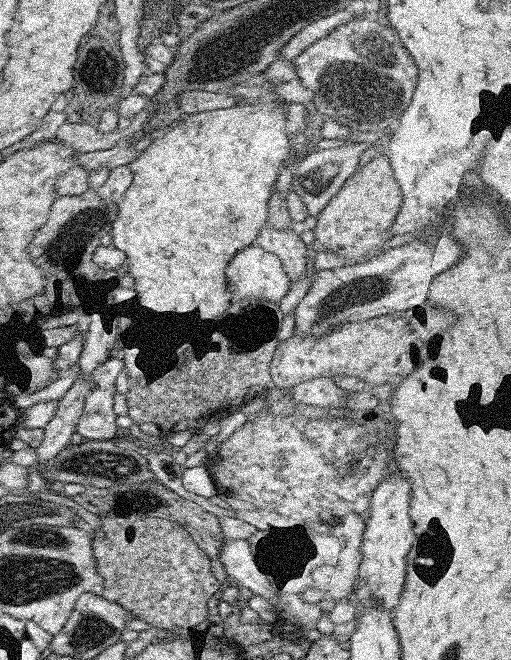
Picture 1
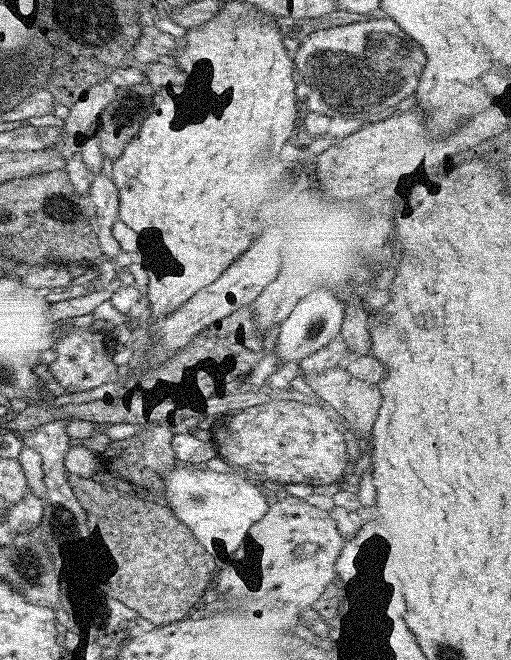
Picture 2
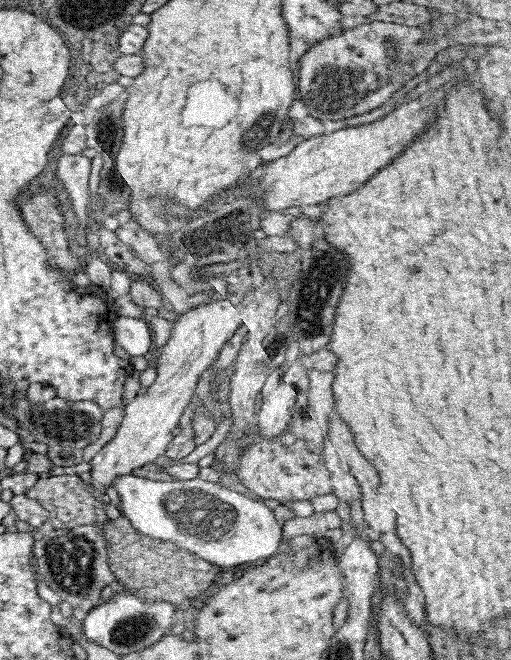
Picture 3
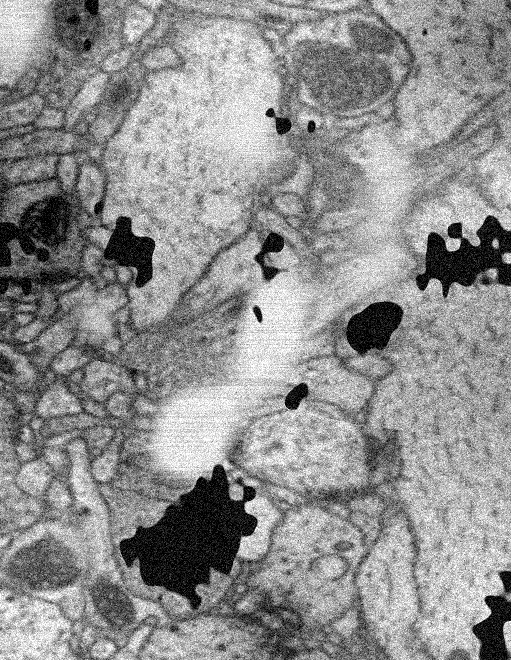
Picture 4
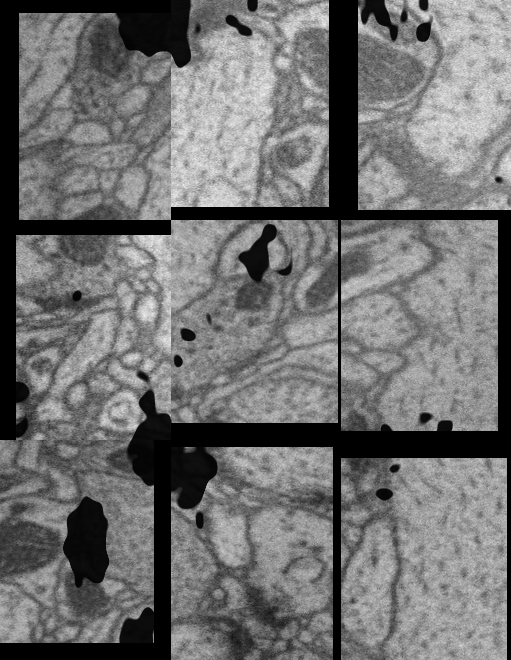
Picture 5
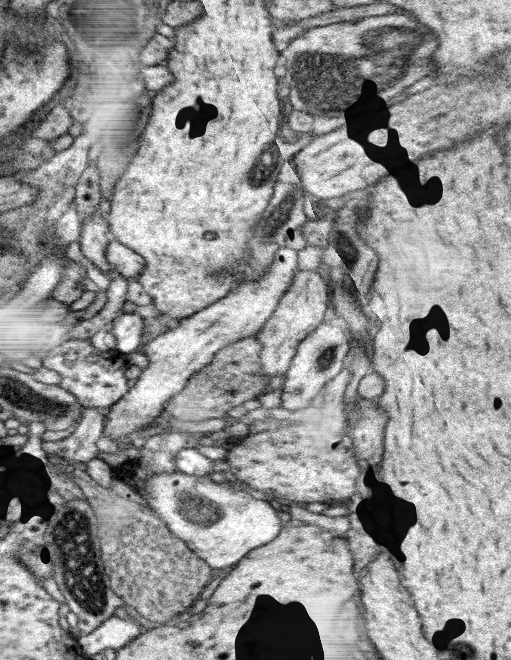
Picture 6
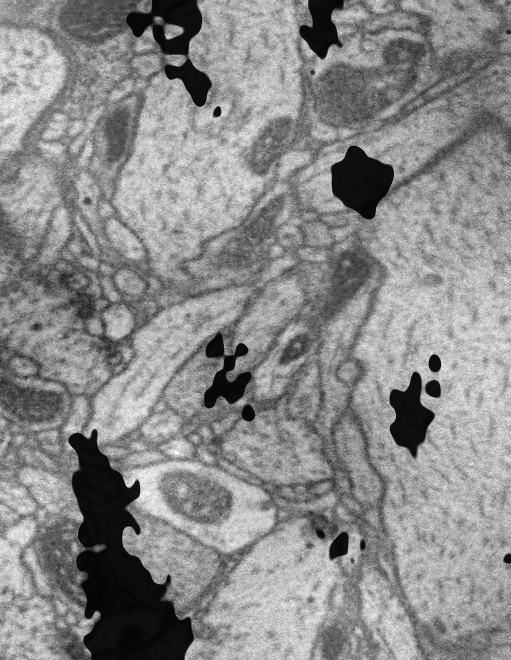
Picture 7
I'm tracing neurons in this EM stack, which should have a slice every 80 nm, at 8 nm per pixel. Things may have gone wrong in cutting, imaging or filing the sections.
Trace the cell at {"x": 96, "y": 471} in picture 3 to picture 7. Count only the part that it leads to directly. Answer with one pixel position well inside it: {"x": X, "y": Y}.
{"x": 171, "y": 336}

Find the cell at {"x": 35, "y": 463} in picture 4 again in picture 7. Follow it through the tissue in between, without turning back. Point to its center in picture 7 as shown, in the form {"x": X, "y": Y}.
{"x": 7, "y": 492}

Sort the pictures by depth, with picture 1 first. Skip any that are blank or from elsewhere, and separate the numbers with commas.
1, 5, 4, 2, 6, 7, 3

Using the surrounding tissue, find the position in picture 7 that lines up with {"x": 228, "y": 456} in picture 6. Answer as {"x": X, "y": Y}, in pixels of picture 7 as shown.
{"x": 218, "y": 440}

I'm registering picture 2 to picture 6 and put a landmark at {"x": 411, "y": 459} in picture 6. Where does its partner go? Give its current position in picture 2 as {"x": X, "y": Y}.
{"x": 399, "y": 451}

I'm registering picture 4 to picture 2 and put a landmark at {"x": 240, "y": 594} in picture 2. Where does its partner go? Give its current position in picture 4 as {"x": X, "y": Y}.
{"x": 262, "y": 599}

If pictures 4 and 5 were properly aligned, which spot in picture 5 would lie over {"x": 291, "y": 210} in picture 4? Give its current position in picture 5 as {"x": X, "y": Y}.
{"x": 294, "y": 200}

